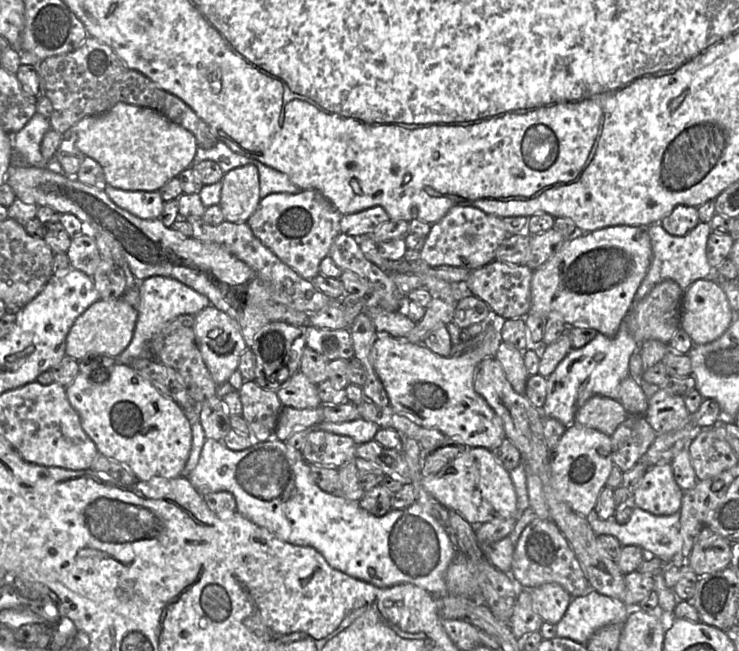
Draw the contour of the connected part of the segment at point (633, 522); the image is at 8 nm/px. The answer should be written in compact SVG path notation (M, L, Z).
M634 507L625 524L616 522L615 517L600 519L594 509L585 517L591 529L597 535L608 534L618 539L622 546L636 545L648 556L656 556L664 561L672 561L671 565L682 565L687 558L682 557L683 540L680 534L680 511L667 516L653 515L641 508Z

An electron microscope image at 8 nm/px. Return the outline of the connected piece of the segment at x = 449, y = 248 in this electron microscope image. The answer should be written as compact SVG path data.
M456 205L441 220L431 224L420 250L420 259L433 266L450 265L477 269L496 260L497 248L509 235L502 218L476 207Z

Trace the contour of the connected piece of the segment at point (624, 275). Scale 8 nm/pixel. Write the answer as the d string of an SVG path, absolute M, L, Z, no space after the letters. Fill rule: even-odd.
M616 225L591 232L577 232L569 237L554 255L533 270L530 285L531 308L528 314L547 318L550 312L559 312L568 326L591 327L608 337L614 337L632 308L634 296L652 261L648 227Z

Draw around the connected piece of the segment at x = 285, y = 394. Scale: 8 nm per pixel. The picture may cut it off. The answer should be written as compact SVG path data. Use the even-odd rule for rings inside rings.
M300 370L277 391L277 396L283 406L296 409L315 409L322 404L317 384L312 383Z

